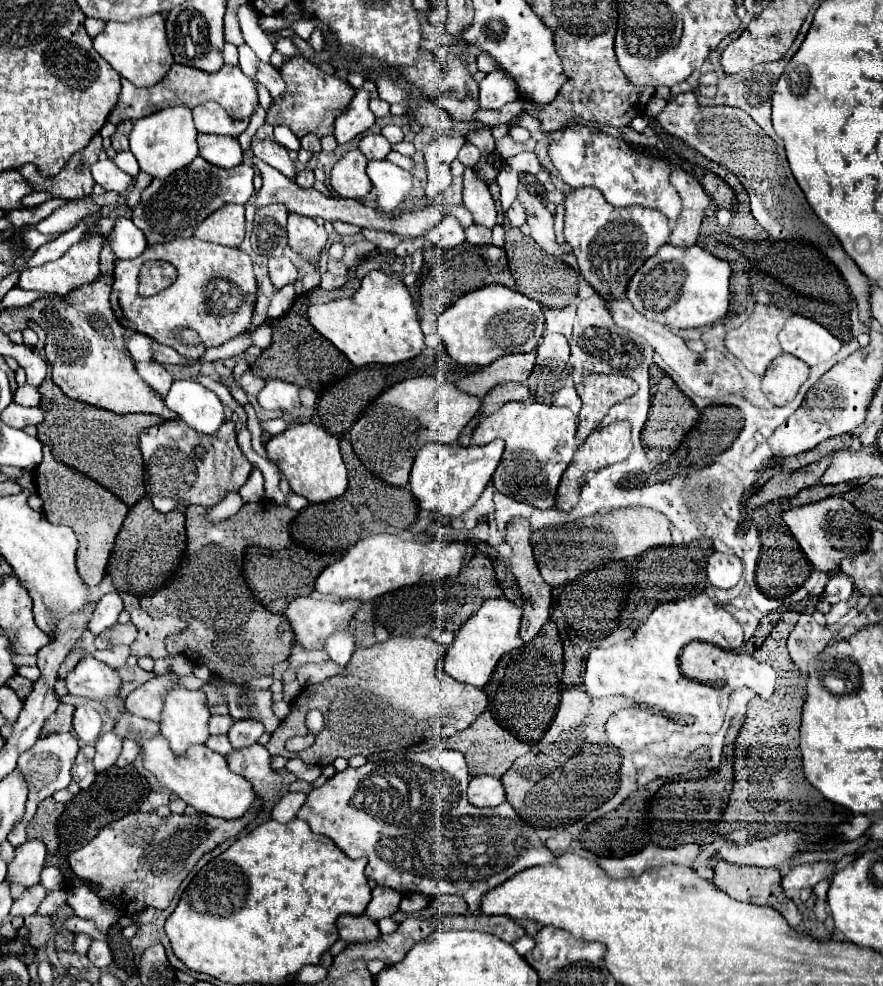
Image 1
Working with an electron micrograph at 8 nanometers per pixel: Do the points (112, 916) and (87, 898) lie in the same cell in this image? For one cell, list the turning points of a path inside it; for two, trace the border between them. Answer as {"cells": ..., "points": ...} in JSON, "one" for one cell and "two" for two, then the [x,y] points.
{"cells":"one","points":[[105,911]]}

